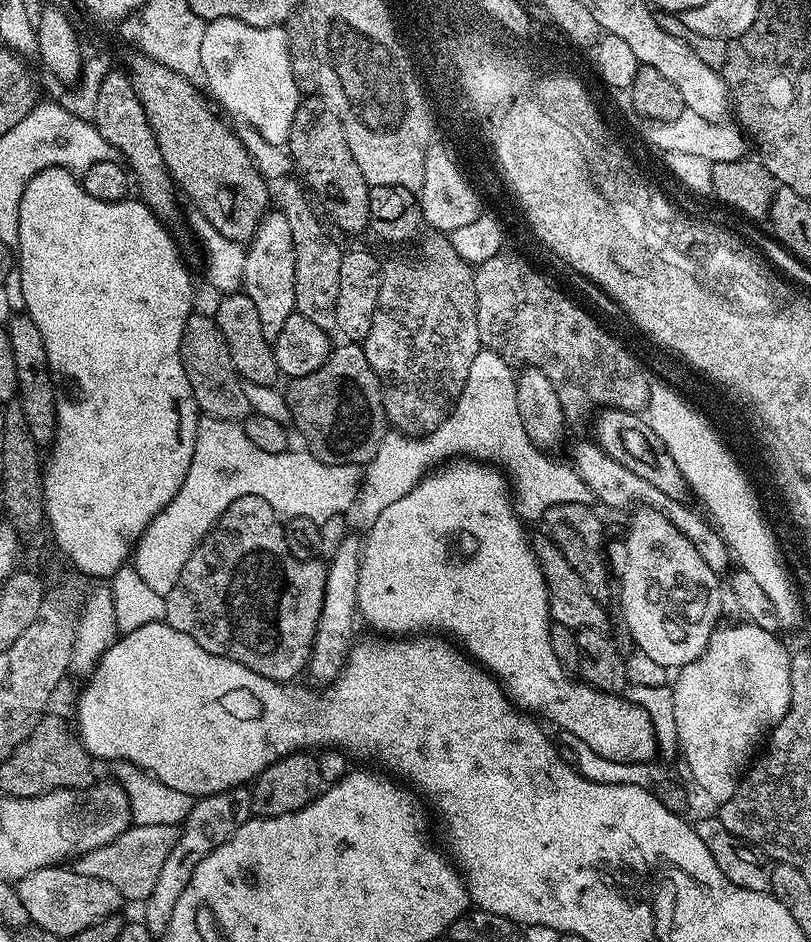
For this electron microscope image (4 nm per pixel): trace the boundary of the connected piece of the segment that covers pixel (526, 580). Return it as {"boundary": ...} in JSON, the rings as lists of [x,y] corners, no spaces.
{"boundary":[[[460,458],[455,462],[445,463],[435,470],[429,471],[421,478],[398,502],[390,502],[382,514],[367,529],[368,537],[365,535],[362,540],[360,550],[360,569],[358,570],[358,590],[356,591],[356,606],[359,615],[364,616],[368,624],[373,624],[376,628],[388,632],[384,634],[412,634],[417,630],[436,630],[441,628],[444,632],[453,632],[455,643],[471,659],[475,660],[481,668],[487,670],[504,685],[508,699],[517,708],[537,717],[545,716],[552,724],[557,724],[564,731],[564,734],[574,738],[582,738],[590,750],[594,750],[603,760],[622,760],[634,764],[646,764],[656,756],[658,747],[654,726],[646,710],[633,704],[630,699],[620,694],[611,692],[599,692],[597,688],[592,688],[584,683],[583,679],[568,681],[569,673],[560,665],[558,658],[554,658],[554,649],[550,647],[550,617],[548,615],[548,587],[542,578],[540,563],[532,553],[529,533],[524,533],[525,525],[516,514],[513,497],[510,495],[507,483],[497,478],[495,472],[485,463],[477,462],[471,458]]]}

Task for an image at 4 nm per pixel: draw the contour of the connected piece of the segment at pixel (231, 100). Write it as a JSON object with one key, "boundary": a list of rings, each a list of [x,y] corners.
{"boundary":[[[234,18],[207,21],[202,34],[200,71],[202,80],[208,83],[210,96],[212,91],[211,99],[225,113],[233,112],[238,119],[245,120],[243,123],[262,134],[266,142],[287,145],[302,93],[294,82],[288,53],[288,33],[283,27],[250,26]]]}

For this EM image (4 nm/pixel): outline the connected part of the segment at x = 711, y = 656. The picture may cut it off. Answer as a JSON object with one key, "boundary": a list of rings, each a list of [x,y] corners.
{"boundary":[[[751,622],[725,623],[710,634],[699,658],[675,673],[676,684],[673,683],[671,689],[674,719],[677,722],[678,752],[681,757],[684,755],[689,774],[696,779],[697,786],[713,800],[713,805],[726,803],[734,790],[738,790],[742,773],[753,763],[762,741],[788,713],[790,648],[776,634],[775,631]]]}

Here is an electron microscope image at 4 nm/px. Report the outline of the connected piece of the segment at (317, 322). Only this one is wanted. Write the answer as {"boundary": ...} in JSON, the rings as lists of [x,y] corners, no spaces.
{"boundary":[[[299,183],[288,184],[280,196],[279,207],[290,222],[292,241],[296,244],[296,311],[301,316],[310,318],[314,326],[328,330],[336,323],[336,307],[338,306],[338,274],[340,273],[339,248],[330,237],[324,233],[318,217],[312,213],[308,200],[304,197],[305,189]]]}

